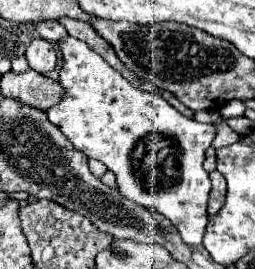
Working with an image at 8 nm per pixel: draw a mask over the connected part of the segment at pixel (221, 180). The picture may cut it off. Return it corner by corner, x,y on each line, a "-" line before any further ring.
219,171
211,173
211,183
213,183
213,189
209,193
209,209
207,209
207,213
213,217
225,203
227,187
225,187
225,177

